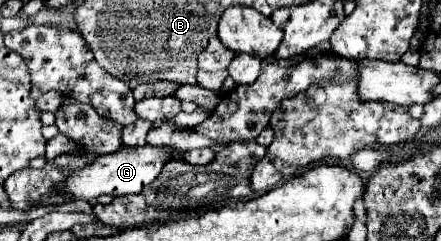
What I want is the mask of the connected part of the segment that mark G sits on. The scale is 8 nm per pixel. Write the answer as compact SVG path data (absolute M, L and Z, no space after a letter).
M141 145L141 147L121 147L113 155L99 155L93 165L83 167L81 171L75 171L65 183L59 183L57 189L63 193L71 193L73 199L89 201L93 197L99 197L103 193L119 197L129 193L139 193L145 185L149 185L163 169L167 161L171 161L171 147L153 147L153 145Z

